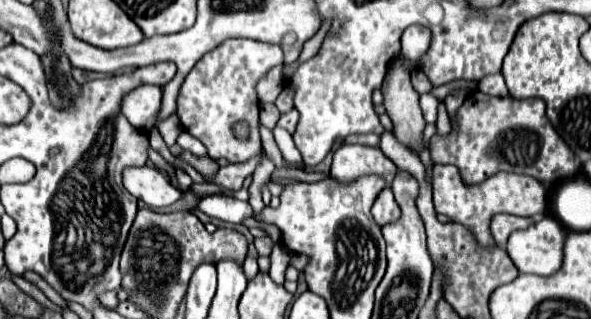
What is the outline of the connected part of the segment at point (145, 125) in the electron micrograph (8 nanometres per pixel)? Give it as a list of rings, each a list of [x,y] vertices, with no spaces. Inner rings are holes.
[[[143,84],[129,94],[125,94],[121,102],[121,112],[123,116],[135,126],[137,130],[149,132],[155,126],[157,112],[161,108],[161,88],[159,86],[149,86]]]

